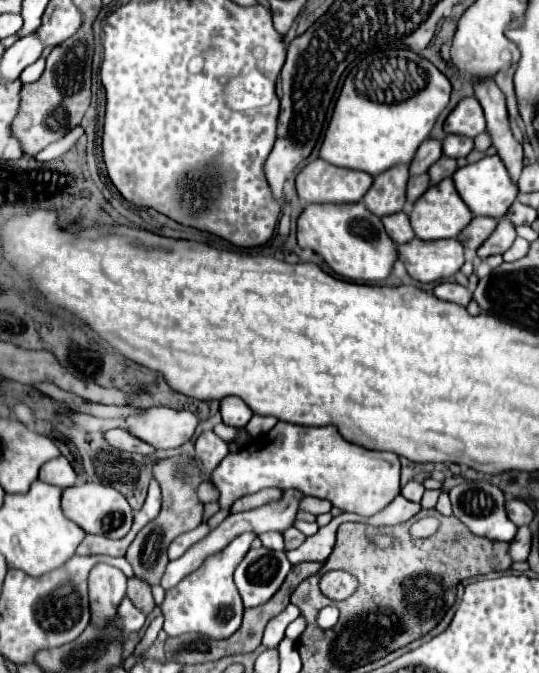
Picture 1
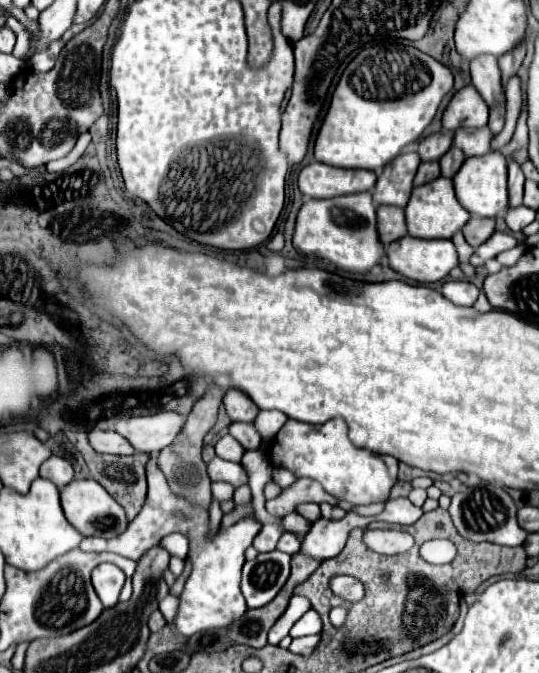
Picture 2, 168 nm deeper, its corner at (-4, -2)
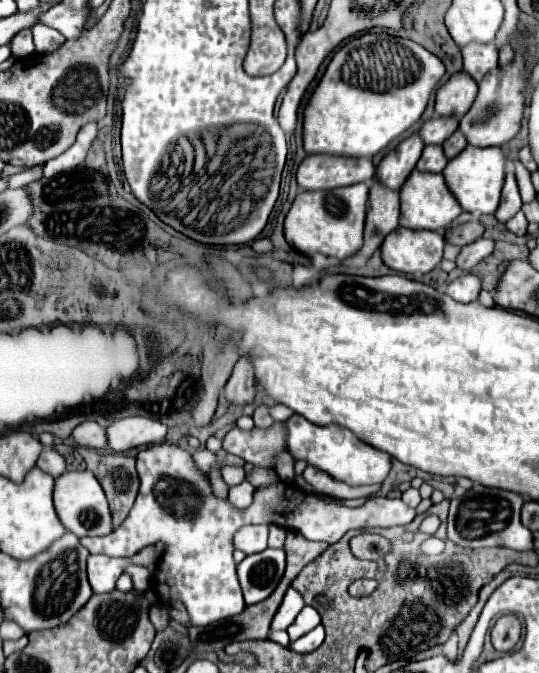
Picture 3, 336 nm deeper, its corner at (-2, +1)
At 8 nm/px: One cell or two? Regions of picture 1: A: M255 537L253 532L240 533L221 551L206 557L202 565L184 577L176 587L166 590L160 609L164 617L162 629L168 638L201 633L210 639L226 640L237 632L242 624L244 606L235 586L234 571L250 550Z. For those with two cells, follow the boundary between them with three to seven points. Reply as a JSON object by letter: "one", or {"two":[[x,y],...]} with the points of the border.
{"A":"one"}

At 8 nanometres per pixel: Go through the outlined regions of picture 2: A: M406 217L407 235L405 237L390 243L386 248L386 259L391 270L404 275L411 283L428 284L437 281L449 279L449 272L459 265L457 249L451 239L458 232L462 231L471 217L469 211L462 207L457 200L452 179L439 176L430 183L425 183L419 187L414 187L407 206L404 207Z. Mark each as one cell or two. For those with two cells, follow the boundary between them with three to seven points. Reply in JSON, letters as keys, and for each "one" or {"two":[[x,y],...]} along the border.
{"A":{"two":[[407,234],[425,239],[447,238],[450,240]]}}

